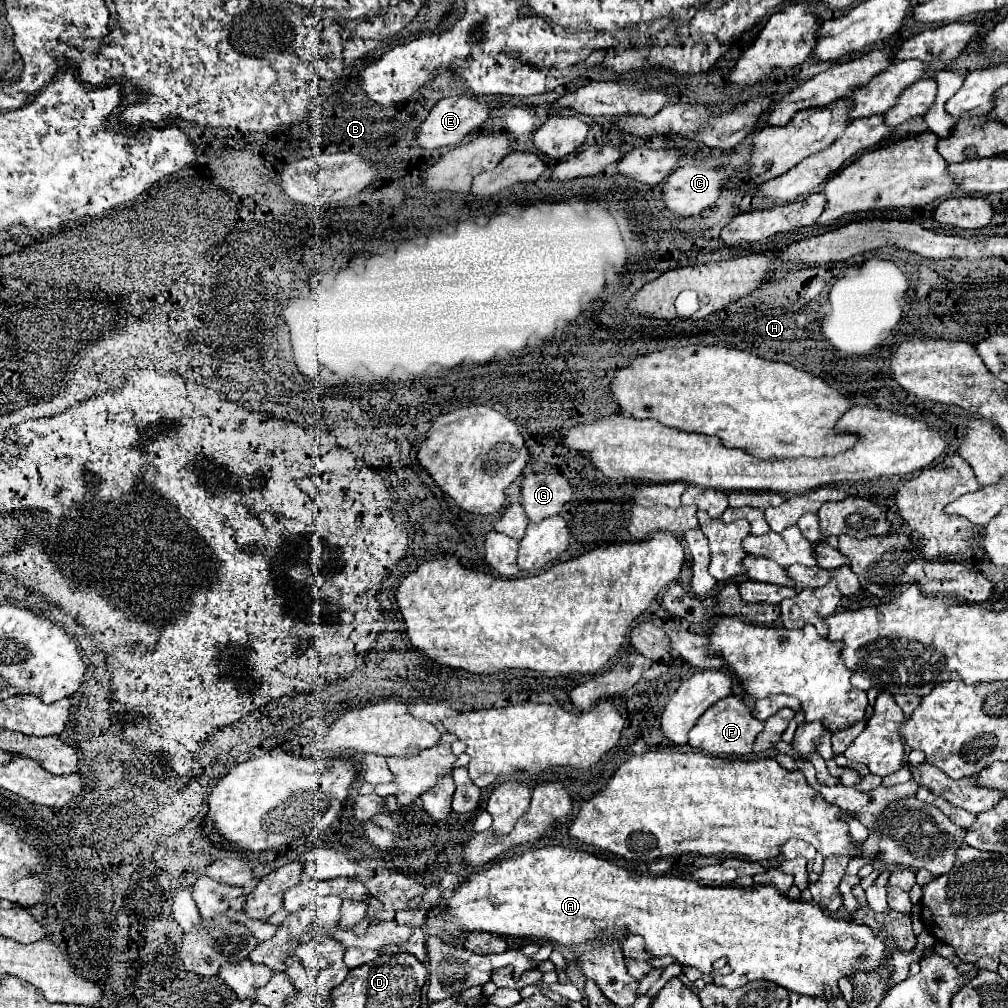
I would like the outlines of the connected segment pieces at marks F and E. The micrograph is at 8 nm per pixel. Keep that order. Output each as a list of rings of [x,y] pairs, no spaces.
[[[728,696],[716,704],[712,704],[696,722],[696,726],[688,732],[688,744],[692,748],[700,748],[708,754],[720,756],[748,756],[754,748],[756,736],[762,730],[764,722],[756,720],[750,712],[750,708],[738,698],[738,696]]]
[[[444,98],[440,100],[428,114],[428,118],[416,128],[416,138],[420,148],[424,150],[436,150],[444,146],[458,146],[462,140],[470,134],[476,132],[490,116],[490,108],[482,98]]]

